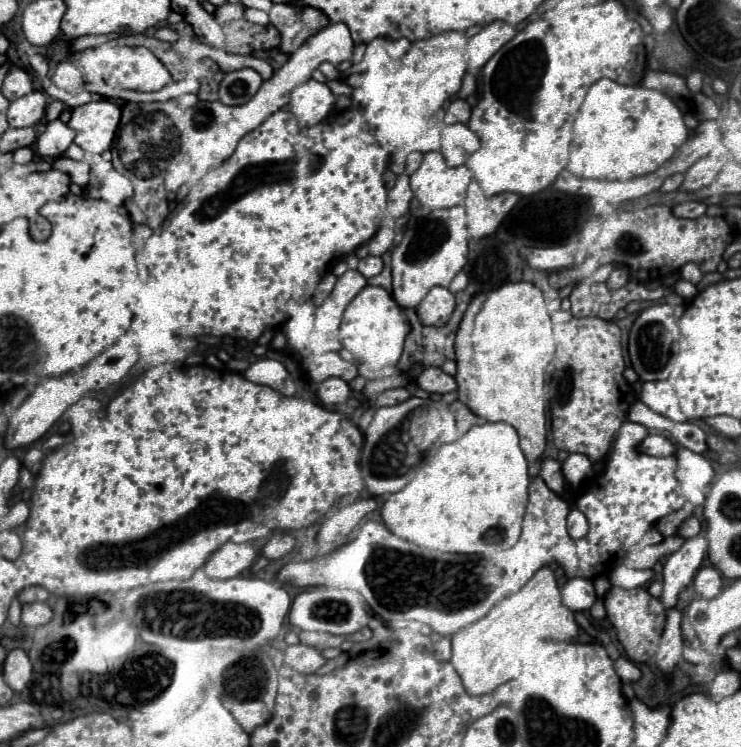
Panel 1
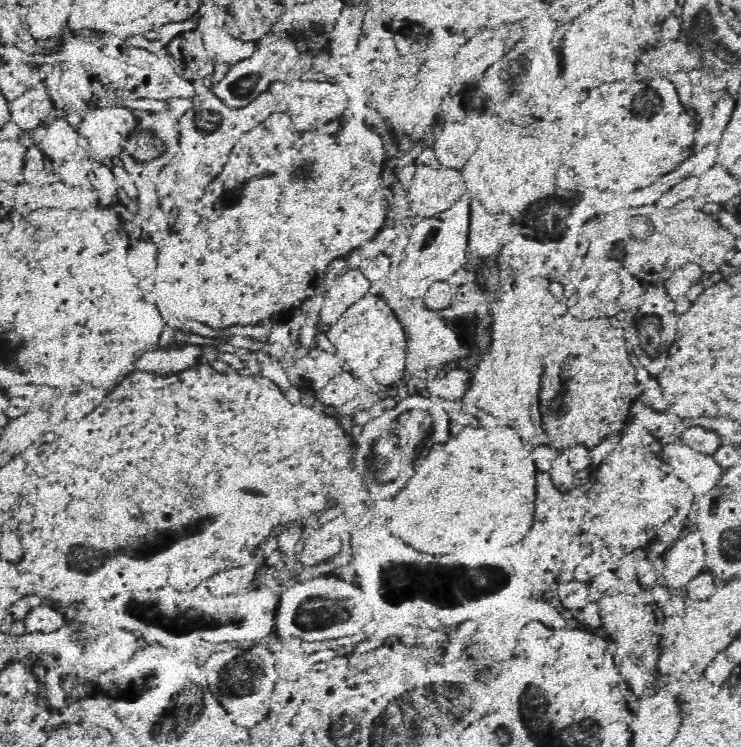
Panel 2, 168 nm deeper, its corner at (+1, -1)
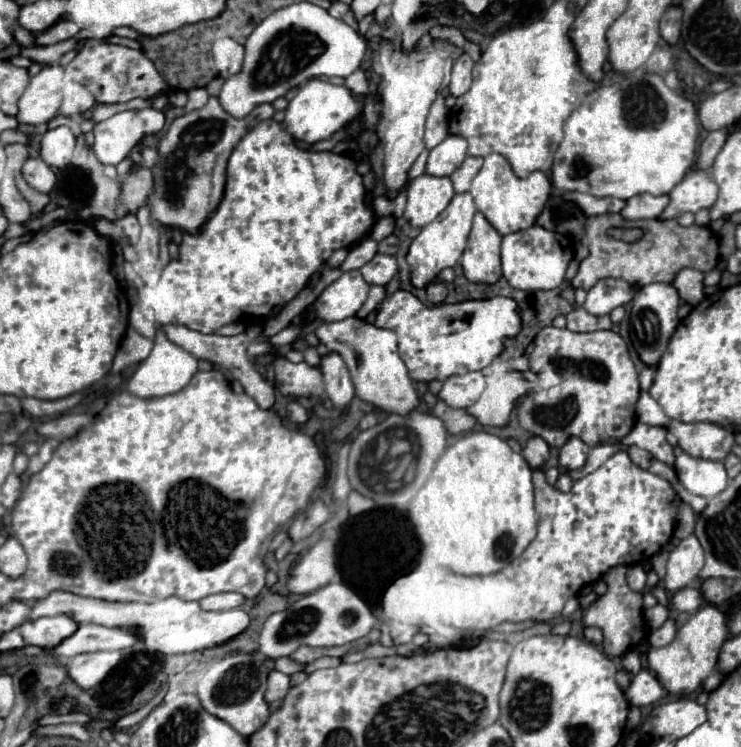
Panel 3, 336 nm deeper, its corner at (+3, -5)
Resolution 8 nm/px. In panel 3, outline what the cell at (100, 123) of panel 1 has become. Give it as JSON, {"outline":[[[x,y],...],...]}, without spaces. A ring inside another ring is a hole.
{"outline":[[[154,108],[124,110],[94,124],[92,150],[102,164],[118,164],[148,134],[160,132],[164,114]]]}

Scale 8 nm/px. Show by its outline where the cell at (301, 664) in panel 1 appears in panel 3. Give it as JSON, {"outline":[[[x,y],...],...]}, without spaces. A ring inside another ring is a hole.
{"outline":[[[272,670],[268,676],[268,688],[266,688],[266,700],[274,702],[274,700],[282,700],[286,696],[286,692],[290,690],[290,676],[278,670]]]}

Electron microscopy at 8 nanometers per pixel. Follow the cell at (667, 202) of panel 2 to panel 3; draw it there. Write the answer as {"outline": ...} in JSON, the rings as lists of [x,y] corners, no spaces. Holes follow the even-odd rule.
{"outline":[[[638,194],[626,202],[626,208],[620,212],[628,220],[642,220],[642,218],[658,218],[664,208],[668,206],[670,196],[652,196],[652,194]]]}

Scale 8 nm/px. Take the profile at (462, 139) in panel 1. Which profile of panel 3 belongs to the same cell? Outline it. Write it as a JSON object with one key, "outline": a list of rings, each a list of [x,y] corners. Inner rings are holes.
{"outline":[[[448,136],[430,150],[426,172],[432,176],[450,176],[468,156],[468,142],[462,136]]]}

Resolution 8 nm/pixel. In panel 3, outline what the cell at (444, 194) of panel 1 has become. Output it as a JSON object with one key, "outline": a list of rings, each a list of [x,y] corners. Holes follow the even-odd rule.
{"outline":[[[422,174],[414,178],[408,186],[408,202],[404,218],[414,228],[422,228],[436,220],[450,200],[456,196],[454,186],[448,176],[430,176]]]}

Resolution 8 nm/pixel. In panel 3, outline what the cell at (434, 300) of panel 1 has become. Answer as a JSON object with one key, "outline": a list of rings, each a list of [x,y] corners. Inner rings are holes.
{"outline":[[[432,282],[426,288],[426,296],[428,296],[428,300],[432,304],[442,304],[446,300],[446,296],[448,296],[448,288],[446,288],[444,282]]]}

